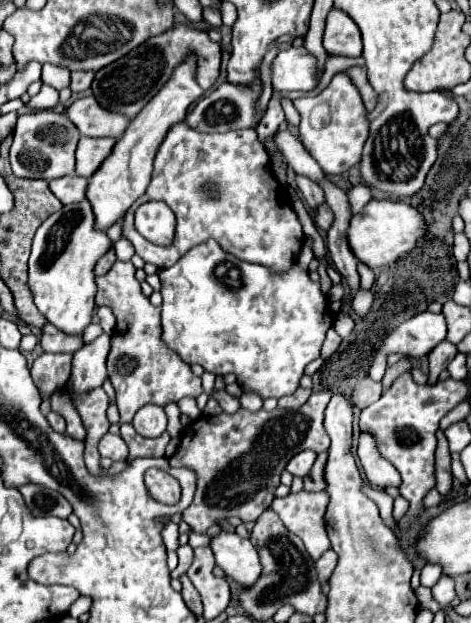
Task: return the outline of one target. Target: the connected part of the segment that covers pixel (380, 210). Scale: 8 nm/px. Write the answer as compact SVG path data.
M371 200L365 210L351 218L351 226L347 230L347 238L355 256L365 262L369 268L381 268L397 262L403 254L409 254L415 244L425 238L429 232L427 220L415 206L399 200Z

